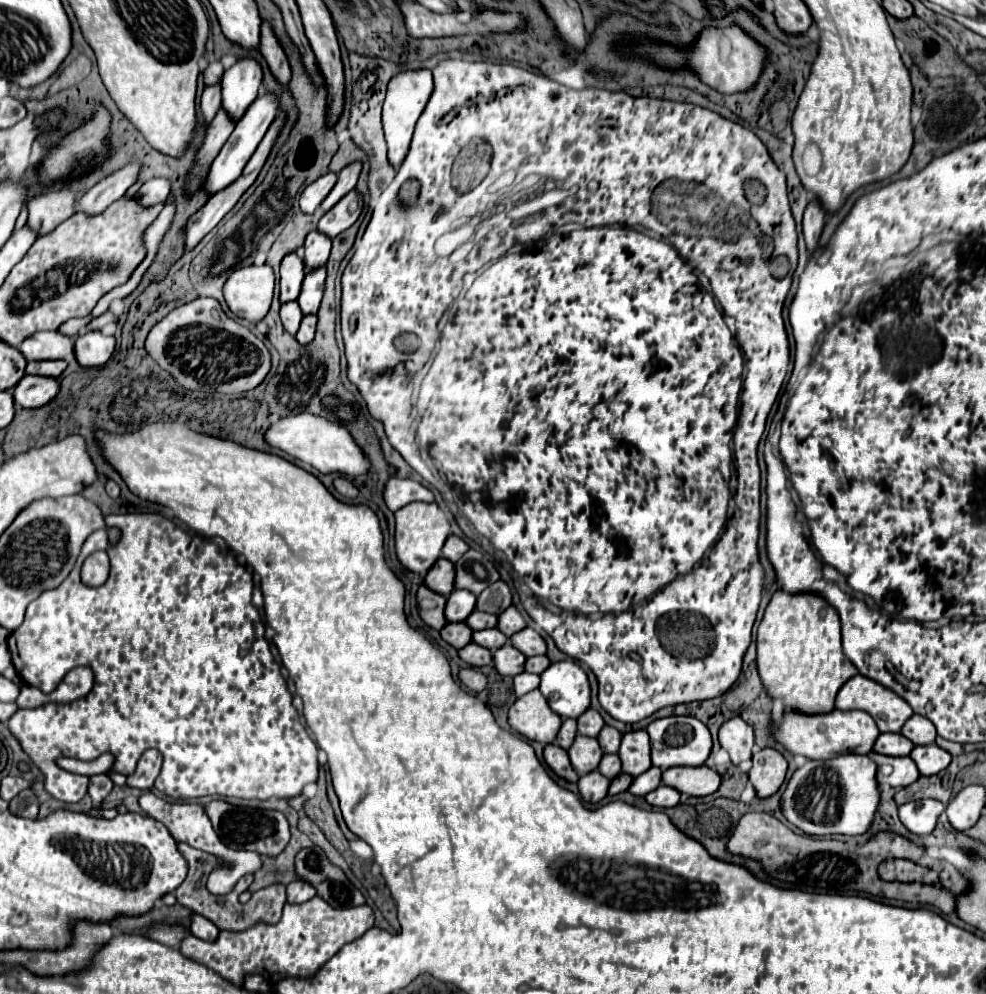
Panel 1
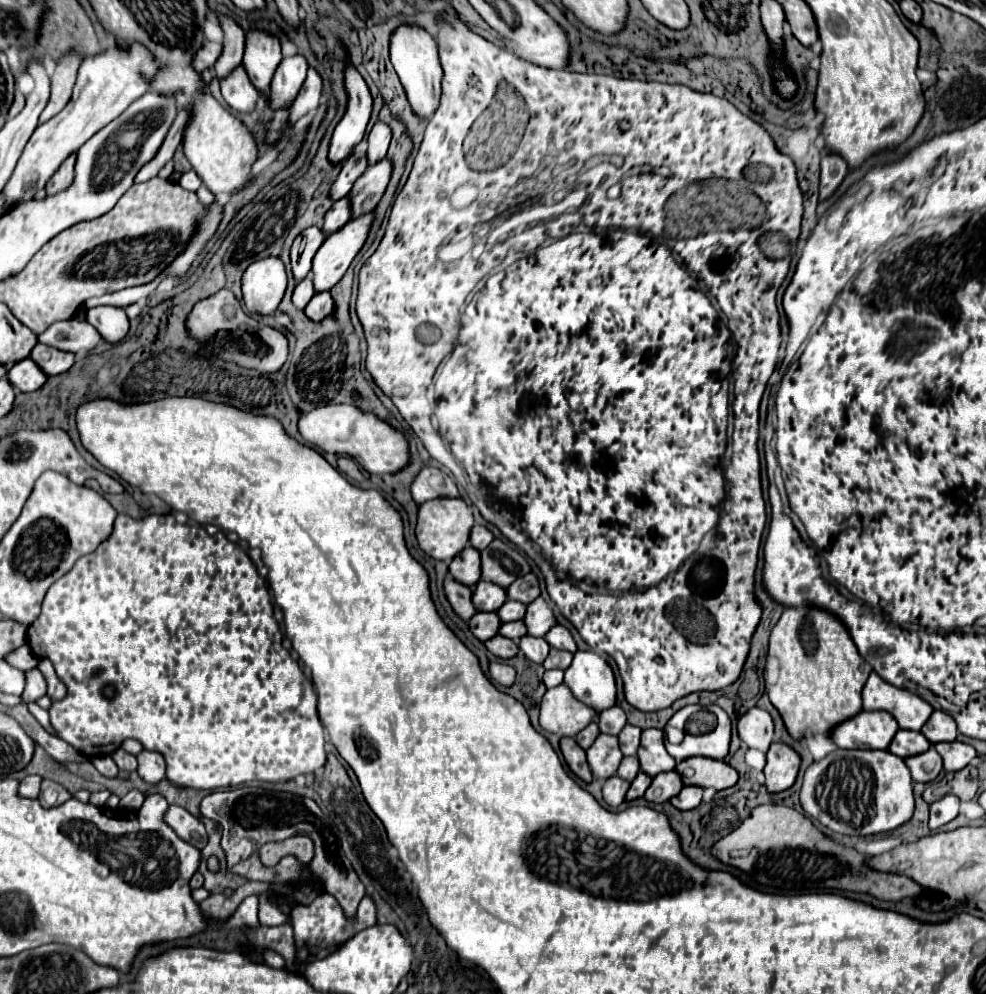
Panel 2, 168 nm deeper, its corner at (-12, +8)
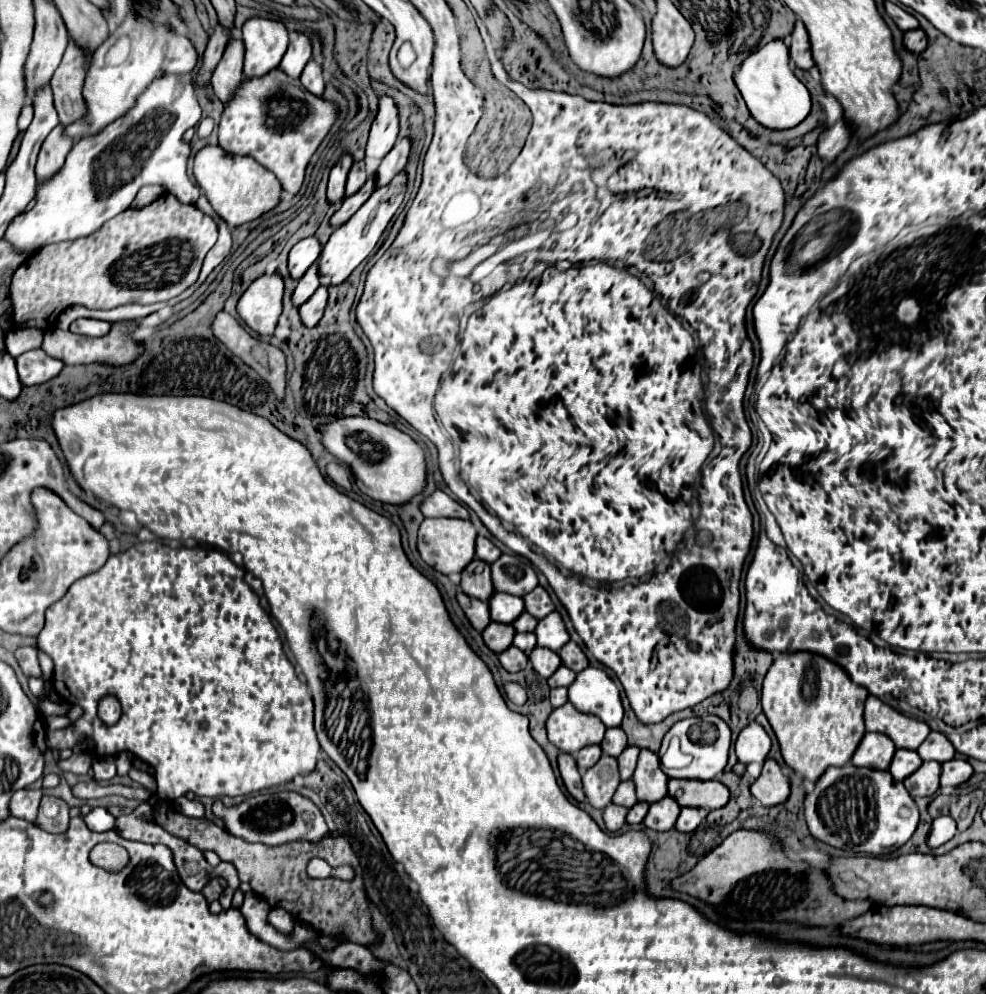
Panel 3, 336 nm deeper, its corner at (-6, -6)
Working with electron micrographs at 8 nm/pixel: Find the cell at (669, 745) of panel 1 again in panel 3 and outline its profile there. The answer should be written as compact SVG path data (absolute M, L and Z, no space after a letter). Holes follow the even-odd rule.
M707 715L707 717L691 717L691 719L683 719L679 723L675 723L671 727L671 731L667 731L667 735L677 735L681 739L681 751L693 755L691 765L683 767L683 769L665 769L665 775L675 777L675 779L713 779L717 777L725 765L727 765L727 755L729 755L729 747L731 747L731 731L727 727L727 723L715 715Z

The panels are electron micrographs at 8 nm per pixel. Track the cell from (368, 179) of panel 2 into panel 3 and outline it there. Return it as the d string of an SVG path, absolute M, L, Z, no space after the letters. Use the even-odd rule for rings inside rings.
M401 139L395 143L395 147L385 155L385 159L381 161L381 165L375 171L375 189L381 189L385 185L389 185L389 181L403 171L407 157L409 157L409 149L411 149L411 141L409 139Z

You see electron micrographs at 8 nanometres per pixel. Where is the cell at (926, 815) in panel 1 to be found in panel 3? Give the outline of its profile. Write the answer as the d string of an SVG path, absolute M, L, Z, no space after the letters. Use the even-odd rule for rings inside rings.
M941 815L941 817L933 819L931 833L929 833L929 837L927 837L927 845L929 845L929 847L939 847L939 845L947 843L955 833L957 833L955 819L949 817L949 815Z

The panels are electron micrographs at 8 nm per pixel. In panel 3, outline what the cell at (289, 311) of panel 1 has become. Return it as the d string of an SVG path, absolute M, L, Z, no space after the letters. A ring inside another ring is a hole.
M309 267L307 269L307 273L301 277L301 281L299 281L299 285L297 285L297 289L293 291L293 305L295 307L301 307L313 293L315 293L315 289L321 285L321 281L317 279L317 267Z

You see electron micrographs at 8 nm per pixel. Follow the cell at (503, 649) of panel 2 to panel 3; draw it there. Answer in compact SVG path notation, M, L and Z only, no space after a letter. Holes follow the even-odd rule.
M509 647L507 651L499 653L499 663L503 665L503 669L507 669L507 671L511 671L511 673L525 669L527 661L529 661L529 659L527 659L527 653L519 651L517 647Z

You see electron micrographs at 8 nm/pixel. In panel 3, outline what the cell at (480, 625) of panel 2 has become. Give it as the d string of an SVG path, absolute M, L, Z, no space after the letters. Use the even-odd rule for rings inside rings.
M489 623L489 627L483 629L483 641L485 645L495 651L495 653L501 653L505 651L509 645L511 645L511 639L515 635L513 627L511 625L505 625L505 623Z

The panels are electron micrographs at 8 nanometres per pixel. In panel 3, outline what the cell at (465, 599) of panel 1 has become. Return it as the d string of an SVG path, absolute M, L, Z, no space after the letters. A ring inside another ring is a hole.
M493 593L489 599L489 613L491 613L491 621L513 623L513 619L517 619L517 615L523 613L521 597L509 593Z

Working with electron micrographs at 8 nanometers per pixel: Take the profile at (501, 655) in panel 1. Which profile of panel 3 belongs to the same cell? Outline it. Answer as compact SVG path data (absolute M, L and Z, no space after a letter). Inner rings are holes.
M535 647L531 653L529 653L529 661L533 665L533 669L541 675L541 677L551 677L553 671L561 665L561 659L555 651L549 651L549 649L543 649L543 647Z

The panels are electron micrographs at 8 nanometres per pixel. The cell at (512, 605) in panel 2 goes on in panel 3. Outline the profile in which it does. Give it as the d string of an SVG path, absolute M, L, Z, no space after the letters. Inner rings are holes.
M523 611L523 615L519 615L511 625L513 625L515 631L519 631L519 633L521 633L521 631L533 631L533 627L537 625L537 619Z

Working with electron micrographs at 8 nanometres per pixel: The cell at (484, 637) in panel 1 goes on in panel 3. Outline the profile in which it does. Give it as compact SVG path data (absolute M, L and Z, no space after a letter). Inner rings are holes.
M517 633L513 637L513 647L529 653L535 647L535 635L533 633Z

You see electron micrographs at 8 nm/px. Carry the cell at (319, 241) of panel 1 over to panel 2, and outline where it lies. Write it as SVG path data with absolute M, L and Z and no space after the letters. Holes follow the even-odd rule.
M347 195L347 197L335 201L333 207L327 211L323 231L325 231L327 235L329 235L329 233L335 233L335 229L343 227L349 219L351 219L351 199L349 199L349 195Z

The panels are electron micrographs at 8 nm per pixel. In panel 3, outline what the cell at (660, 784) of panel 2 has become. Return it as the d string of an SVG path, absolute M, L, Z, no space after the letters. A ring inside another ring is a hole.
M665 795L663 799L655 801L649 807L643 823L645 823L645 827L655 829L655 831L667 831L667 829L673 829L679 811L681 811L681 807L677 805L677 801L669 795Z

